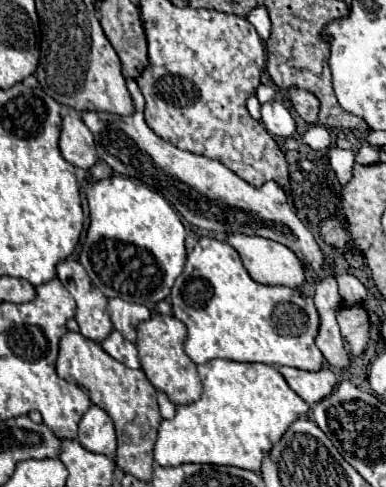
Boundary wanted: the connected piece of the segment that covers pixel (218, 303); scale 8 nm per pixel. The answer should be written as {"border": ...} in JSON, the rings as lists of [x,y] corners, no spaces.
{"border":[[[201,237],[199,243],[187,257],[183,273],[175,279],[169,297],[173,317],[183,321],[189,335],[185,339],[185,353],[197,365],[211,359],[229,359],[243,363],[267,363],[267,365],[287,365],[305,371],[319,371],[323,365],[323,355],[315,345],[315,331],[319,329],[319,315],[315,311],[313,299],[305,297],[299,289],[261,285],[249,277],[241,265],[239,253],[225,241]]]}

